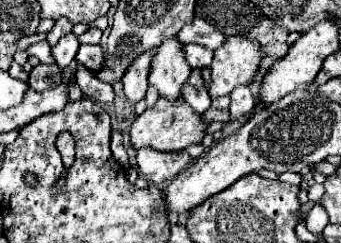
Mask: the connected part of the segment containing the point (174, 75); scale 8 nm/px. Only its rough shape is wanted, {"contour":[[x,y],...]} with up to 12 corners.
{"contour":[[170,37],[156,51],[148,81],[176,101],[188,81],[184,45]]}

